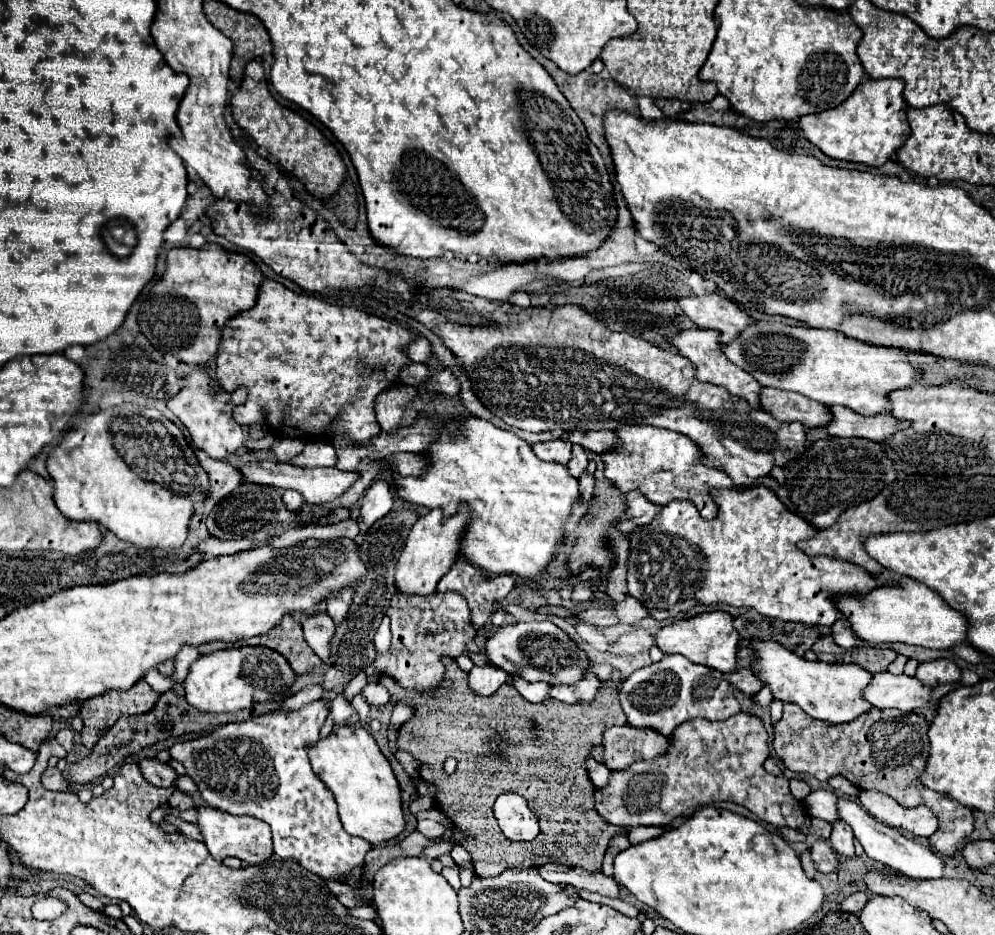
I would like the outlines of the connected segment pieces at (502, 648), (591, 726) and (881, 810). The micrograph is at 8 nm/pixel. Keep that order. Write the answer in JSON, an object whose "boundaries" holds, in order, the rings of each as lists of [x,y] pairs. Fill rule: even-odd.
{"boundaries":[[[[531,621],[515,623],[497,629],[485,643],[487,663],[503,669],[509,675],[517,675],[525,681],[545,681],[545,683],[565,683],[571,685],[585,675],[589,669],[589,659],[585,651],[577,645],[551,621]]],[[[443,656],[441,661],[445,665],[445,677],[435,689],[435,693],[407,691],[401,685],[395,685],[391,677],[383,677],[383,675],[379,677],[379,683],[389,689],[393,703],[397,701],[413,703],[415,715],[411,717],[411,721],[407,721],[401,727],[399,747],[419,759],[421,779],[437,787],[435,803],[447,815],[451,825],[465,835],[465,839],[459,845],[471,853],[473,871],[477,871],[479,877],[495,877],[503,873],[503,869],[539,867],[545,863],[561,863],[567,867],[583,867],[585,871],[601,871],[601,863],[609,839],[625,829],[615,827],[603,821],[601,815],[597,815],[593,805],[595,787],[587,777],[583,761],[585,757],[589,757],[591,745],[601,745],[605,729],[627,723],[625,713],[617,703],[617,699],[605,701],[597,697],[591,705],[567,705],[547,697],[541,703],[529,703],[509,683],[501,685],[499,691],[491,697],[477,697],[467,685],[467,673],[457,667],[455,659]],[[479,731],[501,731],[501,737],[505,741],[501,751],[493,753],[493,749],[487,743],[487,737],[485,739],[479,737]],[[447,757],[453,757],[457,761],[457,769],[453,775],[447,775],[443,771],[443,763]],[[509,791],[525,797],[529,809],[539,819],[539,837],[535,837],[531,843],[513,843],[507,839],[500,830],[497,819],[493,817],[495,799],[501,793],[509,793]]],[[[861,791],[859,801],[861,801],[863,809],[877,821],[881,821],[889,827],[895,827],[895,829],[905,829],[905,831],[913,833],[915,837],[927,839],[939,827],[935,813],[931,813],[931,809],[927,809],[925,805],[907,809],[881,791]]]]}

